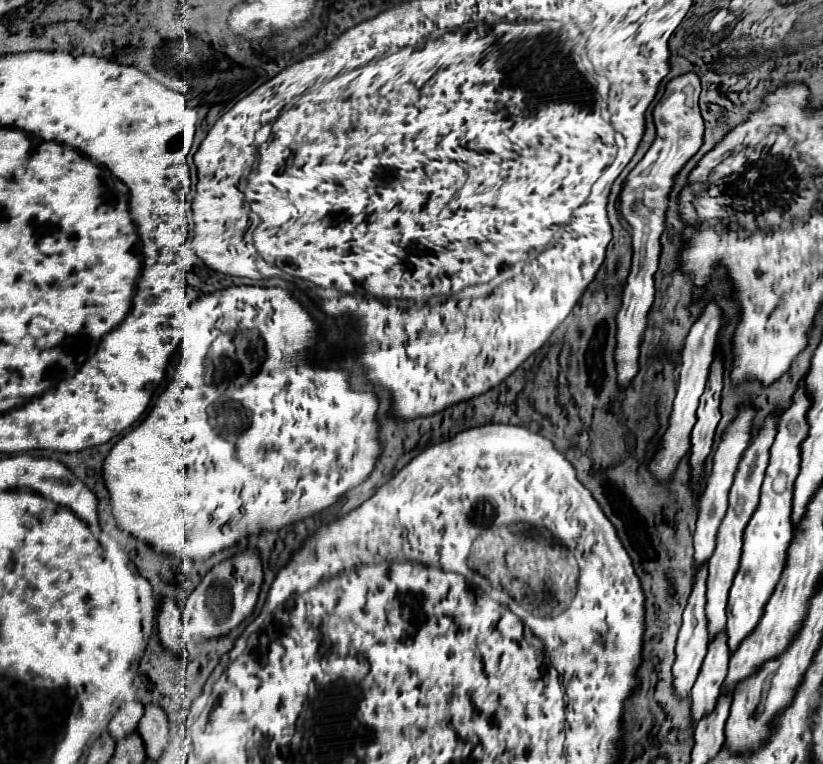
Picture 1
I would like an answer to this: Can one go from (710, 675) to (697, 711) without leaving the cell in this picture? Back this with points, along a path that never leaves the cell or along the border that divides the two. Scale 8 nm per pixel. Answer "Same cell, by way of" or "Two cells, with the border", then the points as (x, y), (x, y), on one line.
Same cell, by way of (700, 692)

